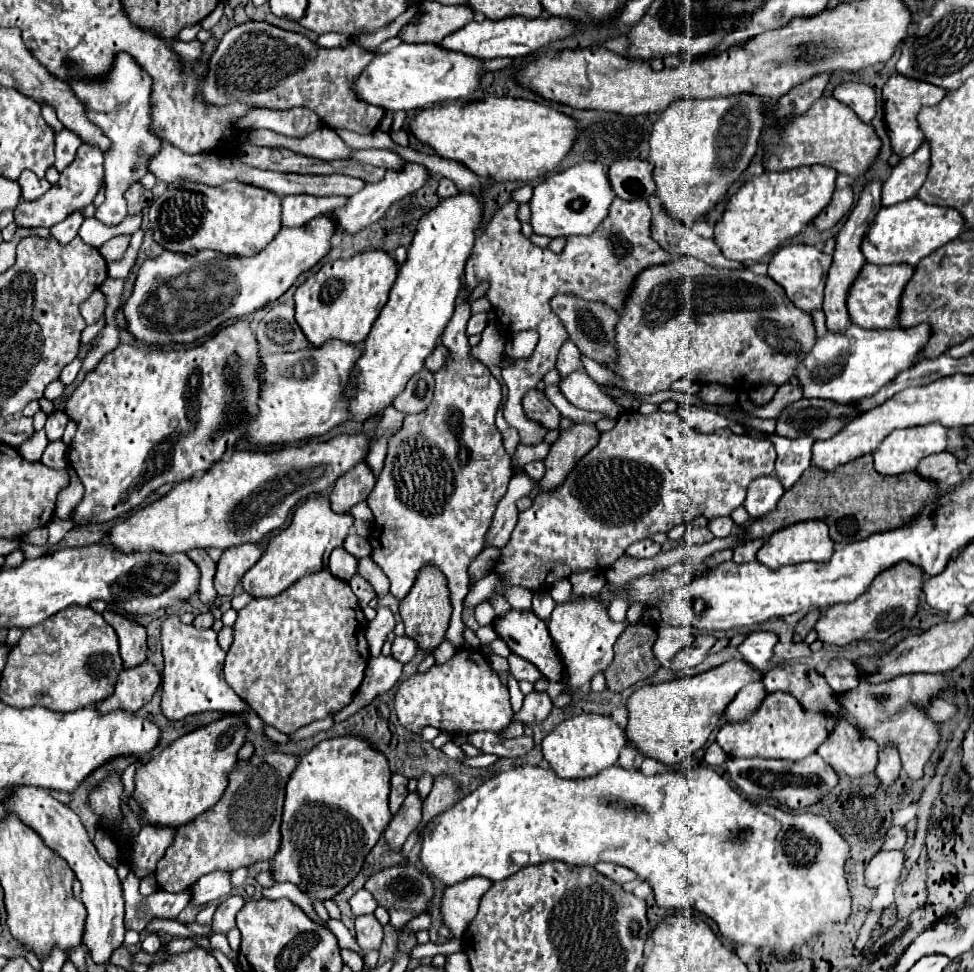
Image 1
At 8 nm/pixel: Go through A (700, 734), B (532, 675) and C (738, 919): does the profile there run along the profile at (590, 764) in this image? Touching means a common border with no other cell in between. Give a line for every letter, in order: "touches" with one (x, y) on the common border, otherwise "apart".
A: touches (625, 736)
B: apart
C: touches (576, 778)

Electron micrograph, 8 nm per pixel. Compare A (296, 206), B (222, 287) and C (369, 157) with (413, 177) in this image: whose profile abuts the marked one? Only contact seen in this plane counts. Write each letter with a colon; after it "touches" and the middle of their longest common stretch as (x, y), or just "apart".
A: touches (338, 207)
B: touches (330, 222)
C: touches (396, 169)

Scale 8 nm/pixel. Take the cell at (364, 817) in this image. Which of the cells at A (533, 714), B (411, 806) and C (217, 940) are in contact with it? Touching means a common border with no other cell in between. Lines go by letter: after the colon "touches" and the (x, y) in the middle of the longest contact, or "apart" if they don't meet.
A: apart
B: touches (387, 826)
C: apart

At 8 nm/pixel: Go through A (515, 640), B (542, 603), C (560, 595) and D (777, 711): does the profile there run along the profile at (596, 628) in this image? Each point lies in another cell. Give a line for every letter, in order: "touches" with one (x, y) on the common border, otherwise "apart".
A: touches (557, 650)
B: touches (550, 614)
C: touches (565, 601)
D: apart

